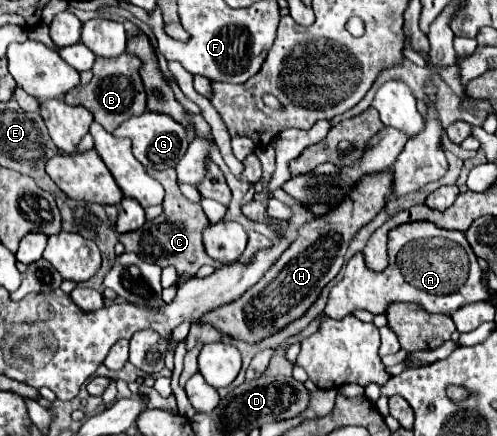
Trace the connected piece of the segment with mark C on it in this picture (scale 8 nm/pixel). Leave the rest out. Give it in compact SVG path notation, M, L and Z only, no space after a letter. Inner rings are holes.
M148 169L148 175L152 175L158 183L162 183L162 187L166 191L164 213L152 221L146 221L144 227L140 227L136 231L118 235L118 241L126 247L126 251L140 255L140 259L144 259L144 261L156 263L160 267L174 265L180 275L194 277L196 271L206 263L212 267L220 267L220 263L212 261L202 247L202 231L208 227L208 217L198 203L192 203L182 195L178 183L176 183L176 171L174 169L164 169L164 171Z

